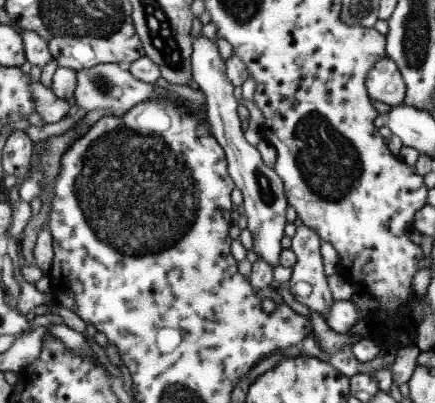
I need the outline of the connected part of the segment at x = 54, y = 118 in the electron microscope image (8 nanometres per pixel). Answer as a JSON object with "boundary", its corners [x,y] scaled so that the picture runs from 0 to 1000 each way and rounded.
{"boundary":[[[69,199],[71,243],[80,256],[80,275],[106,308],[124,308],[147,295],[159,283],[154,248],[136,246],[117,218],[108,221],[92,199]]]}

